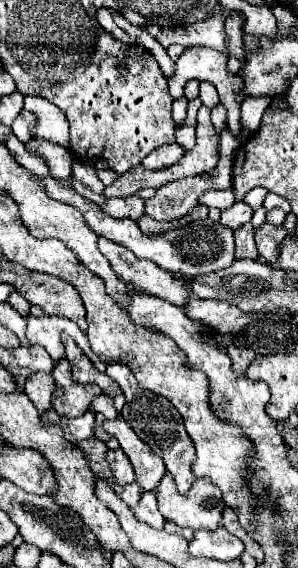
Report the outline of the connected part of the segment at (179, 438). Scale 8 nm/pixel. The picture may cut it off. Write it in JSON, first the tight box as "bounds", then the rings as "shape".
{"bounds":[106,362,196,492],"shape":[[[112,362],[108,364],[106,368],[106,374],[118,382],[118,386],[122,388],[124,392],[124,398],[126,398],[126,404],[122,408],[122,418],[128,422],[128,426],[152,448],[154,454],[162,456],[164,458],[164,464],[168,468],[168,472],[172,474],[176,486],[180,492],[188,492],[192,482],[196,480],[194,472],[192,472],[192,462],[194,462],[194,444],[190,440],[190,436],[186,434],[184,430],[184,422],[182,422],[182,416],[180,412],[164,398],[164,396],[158,396],[154,392],[148,392],[148,390],[142,390],[138,384],[136,384],[136,378],[132,376],[132,372],[128,372],[128,368],[124,368],[124,364],[120,362]]]}

